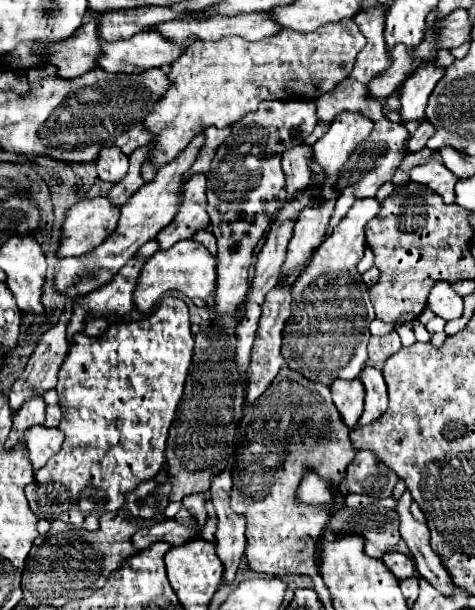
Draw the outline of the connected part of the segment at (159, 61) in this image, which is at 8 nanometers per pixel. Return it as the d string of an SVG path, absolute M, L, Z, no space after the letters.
M153 29L143 31L133 39L103 43L103 55L97 59L97 67L109 73L137 73L153 67L167 69L185 51L185 47L195 41L201 39L185 39L185 43L177 47L177 43L161 39L161 35L157 35Z

